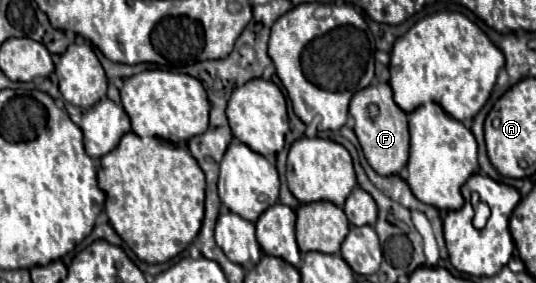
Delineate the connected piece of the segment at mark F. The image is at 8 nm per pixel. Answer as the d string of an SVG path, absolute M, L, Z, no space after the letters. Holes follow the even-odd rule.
M375 82L369 88L359 90L349 104L349 114L353 116L353 130L359 138L359 144L363 148L363 154L371 168L379 176L395 176L399 174L409 158L409 130L407 130L407 114L395 104L393 100L393 90L385 82ZM377 104L379 106L379 116L369 120L367 118L367 106Z

